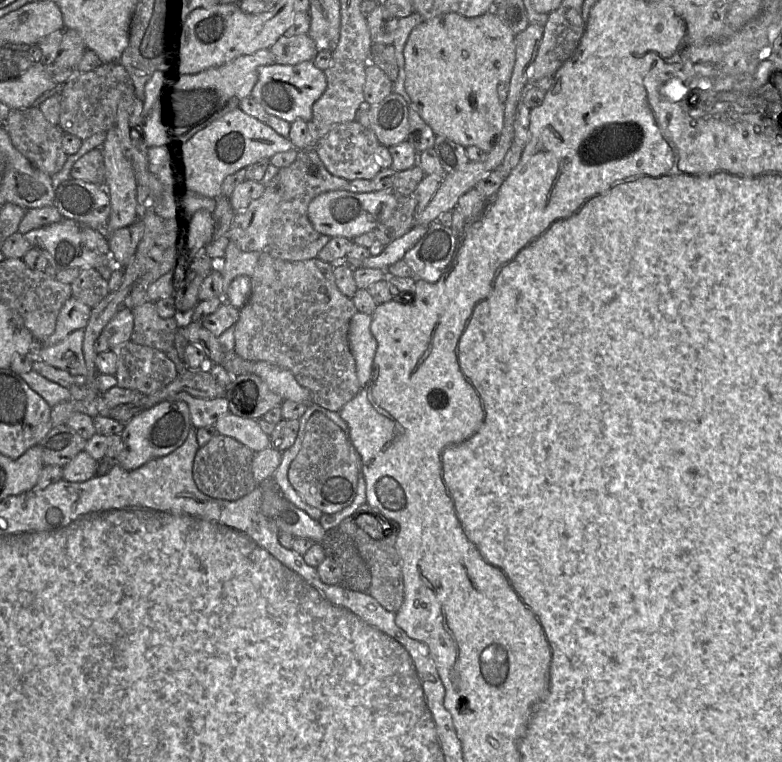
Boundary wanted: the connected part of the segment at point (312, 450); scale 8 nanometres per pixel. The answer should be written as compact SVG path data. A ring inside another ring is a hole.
M312 403L299 419L298 435L302 437L303 444L300 445L302 449L290 466L288 478L306 503L323 513L331 514L348 507L355 499L361 474L361 460L350 437L337 425L337 421L329 420L329 413L335 411Z

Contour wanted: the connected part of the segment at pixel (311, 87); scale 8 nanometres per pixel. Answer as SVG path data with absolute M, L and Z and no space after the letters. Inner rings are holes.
M313 61L297 65L275 63L261 66L258 69L258 81L251 95L270 115L289 123L298 119L309 122L313 117L313 104L322 96L326 87L327 81L324 71L318 69Z

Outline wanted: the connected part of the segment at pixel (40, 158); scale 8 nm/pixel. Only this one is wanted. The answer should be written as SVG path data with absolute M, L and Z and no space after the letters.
M33 106L11 110L7 116L5 126L13 146L26 157L35 168L38 168L51 177L61 171L68 157L62 146L64 131L59 125L51 124L39 107Z

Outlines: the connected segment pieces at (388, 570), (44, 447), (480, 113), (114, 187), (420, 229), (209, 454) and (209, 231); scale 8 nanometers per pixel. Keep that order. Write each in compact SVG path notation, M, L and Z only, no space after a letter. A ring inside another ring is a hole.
M355 512L345 518L338 527L341 532L348 534L354 542L358 552L366 561L371 572L370 595L372 595L385 609L396 613L404 600L404 580L402 560L396 549L397 528L385 523L386 535L380 540L372 539L357 524L358 514Z
M67 424L54 427L38 444L44 466L64 467L84 450L87 440Z
M493 9L479 16L464 16L455 12L445 13L429 20L424 20L416 26L409 35L404 48L405 59L405 89L414 108L422 119L431 127L434 134L445 136L451 141L463 146L476 146L483 152L489 152L501 136L504 126L504 105L508 96L510 78L515 63L515 35L500 20Z
M115 128L105 134L101 149L111 213L103 232L109 236L118 229L130 226L137 219L137 182L130 163L123 155Z
M415 225L399 239L385 246L377 256L370 256L362 262L360 268L377 268L387 270L391 265L403 259L406 253L426 233L428 225Z
M217 434L196 453L193 463L194 481L201 491L215 499L238 500L257 486L253 475L254 456L255 452L240 441Z
M211 212L196 213L188 229L187 247L179 263L172 269L174 274L174 294L184 278L189 266L201 258L205 247L212 241L214 232L214 217Z

